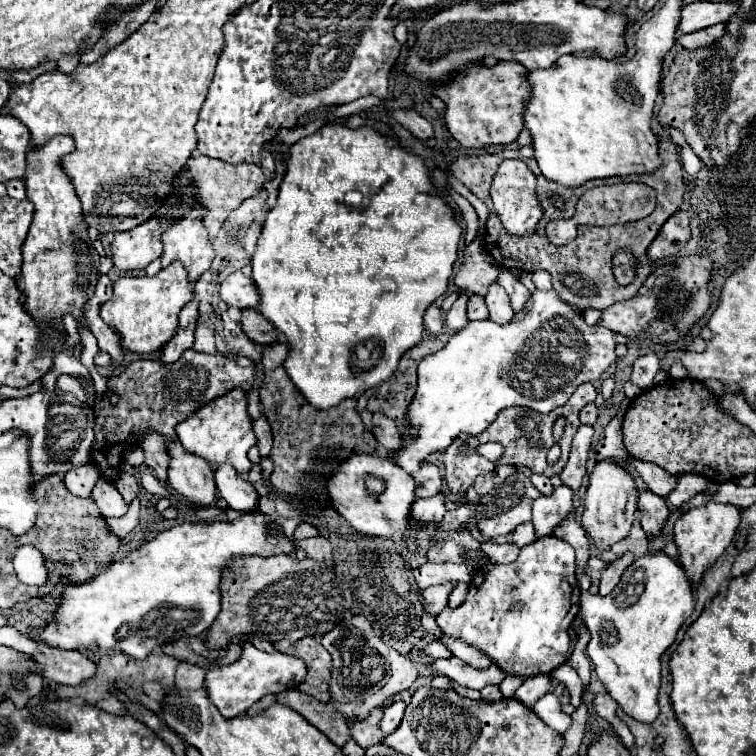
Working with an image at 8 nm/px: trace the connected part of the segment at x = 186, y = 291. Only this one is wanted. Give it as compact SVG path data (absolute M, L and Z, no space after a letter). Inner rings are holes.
M171 263L155 277L121 277L113 285L113 297L101 307L101 319L121 335L125 351L153 353L159 351L179 329L179 311L193 299L193 283L187 279L183 263Z

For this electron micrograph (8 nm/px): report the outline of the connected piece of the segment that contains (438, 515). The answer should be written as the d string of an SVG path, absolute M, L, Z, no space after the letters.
M439 493L429 499L415 499L411 505L411 527L419 527L419 523L439 523L445 513L445 493Z

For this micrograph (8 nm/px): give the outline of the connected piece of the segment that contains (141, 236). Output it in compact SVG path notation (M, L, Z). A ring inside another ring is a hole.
M149 219L129 231L115 233L111 243L111 259L119 271L141 271L151 261L161 257L163 243L161 235L167 231L175 219Z

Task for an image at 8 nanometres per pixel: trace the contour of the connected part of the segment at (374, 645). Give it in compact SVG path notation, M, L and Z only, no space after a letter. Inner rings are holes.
M353 615L351 621L347 621L347 625L337 625L333 631L323 635L321 645L325 645L325 649L333 657L329 677L329 695L331 695L329 705L323 705L297 689L279 693L277 703L293 707L311 725L315 725L321 733L325 733L337 747L343 747L349 739L353 739L349 723L367 719L367 715L373 709L385 707L397 693L407 691L419 677L419 671L409 657L401 655L399 651L389 647L383 639L379 639L371 623L363 615Z

